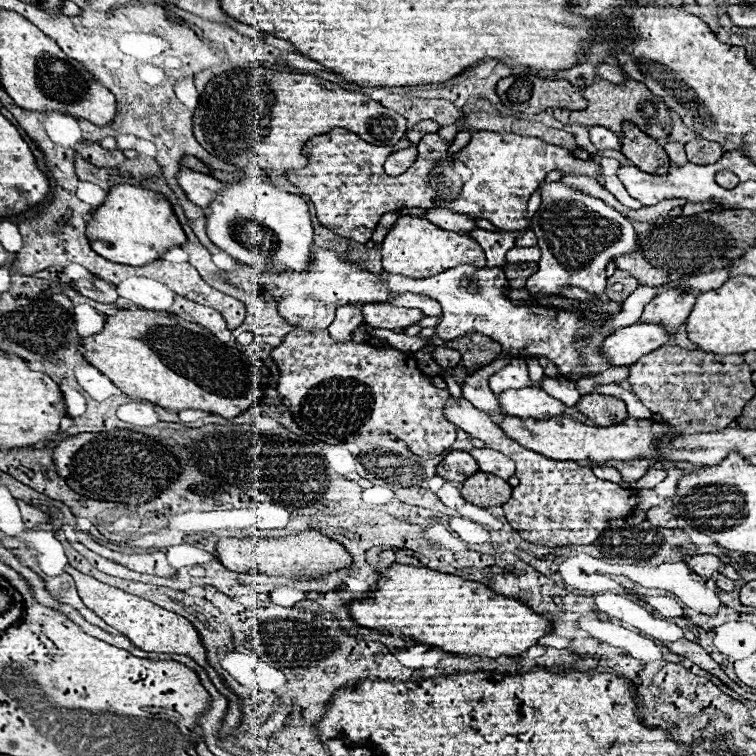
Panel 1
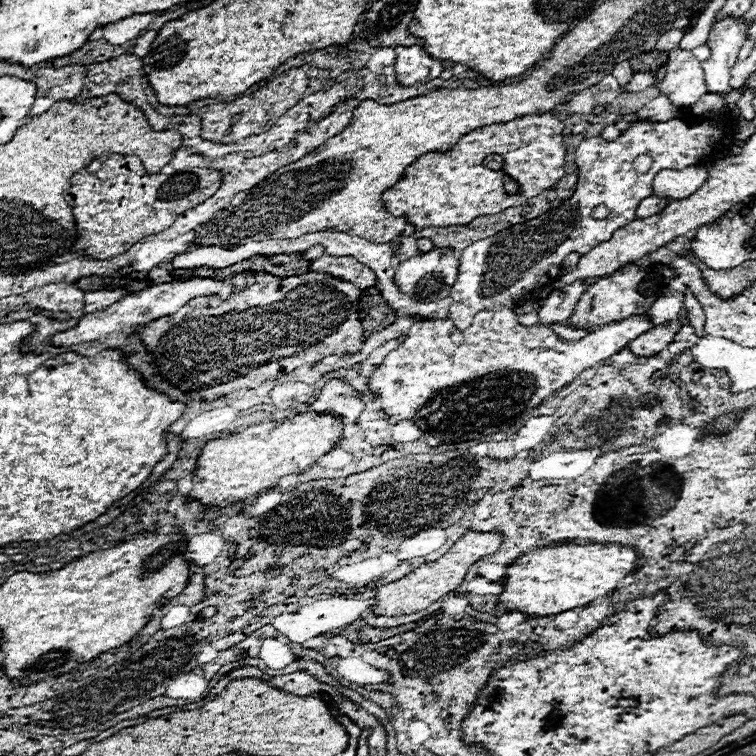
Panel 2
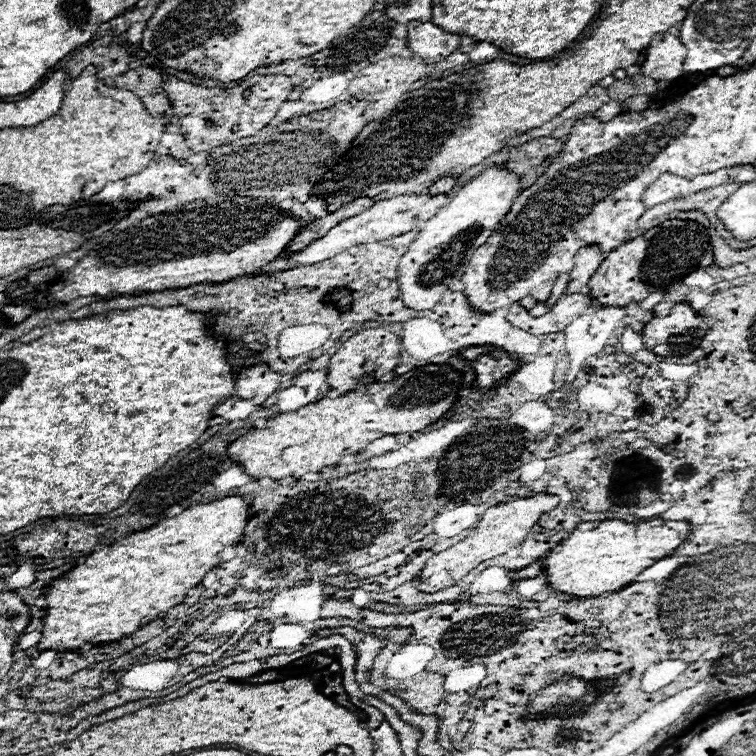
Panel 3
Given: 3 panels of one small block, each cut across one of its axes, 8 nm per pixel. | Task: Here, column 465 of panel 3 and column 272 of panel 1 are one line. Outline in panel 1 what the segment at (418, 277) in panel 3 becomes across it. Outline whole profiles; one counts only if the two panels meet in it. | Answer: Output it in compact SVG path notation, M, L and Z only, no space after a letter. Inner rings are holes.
M244 178L242 182L226 184L206 214L208 238L234 260L250 264L256 270L270 268L272 272L304 272L312 264L314 230L310 224L308 204L294 194L278 190L274 184L260 178Z

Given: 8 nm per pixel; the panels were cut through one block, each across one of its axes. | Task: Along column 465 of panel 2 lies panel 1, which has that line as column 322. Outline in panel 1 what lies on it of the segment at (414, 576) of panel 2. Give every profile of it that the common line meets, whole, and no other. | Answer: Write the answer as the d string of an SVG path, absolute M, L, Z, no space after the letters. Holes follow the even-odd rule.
M300 532L284 538L222 538L216 546L218 560L232 572L242 574L266 574L266 576L282 576L282 578L318 578L336 570L344 570L352 564L352 556L346 548L320 532Z

